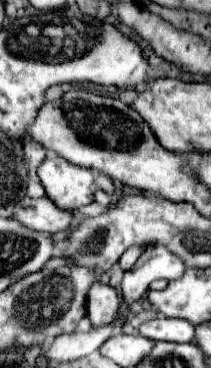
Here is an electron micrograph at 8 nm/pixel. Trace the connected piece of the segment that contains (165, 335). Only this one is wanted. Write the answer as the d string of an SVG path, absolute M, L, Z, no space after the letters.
M158 316L154 320L146 320L140 326L140 334L154 340L154 342L160 342L160 340L166 340L166 342L194 342L194 326L186 320L180 320L180 318Z

